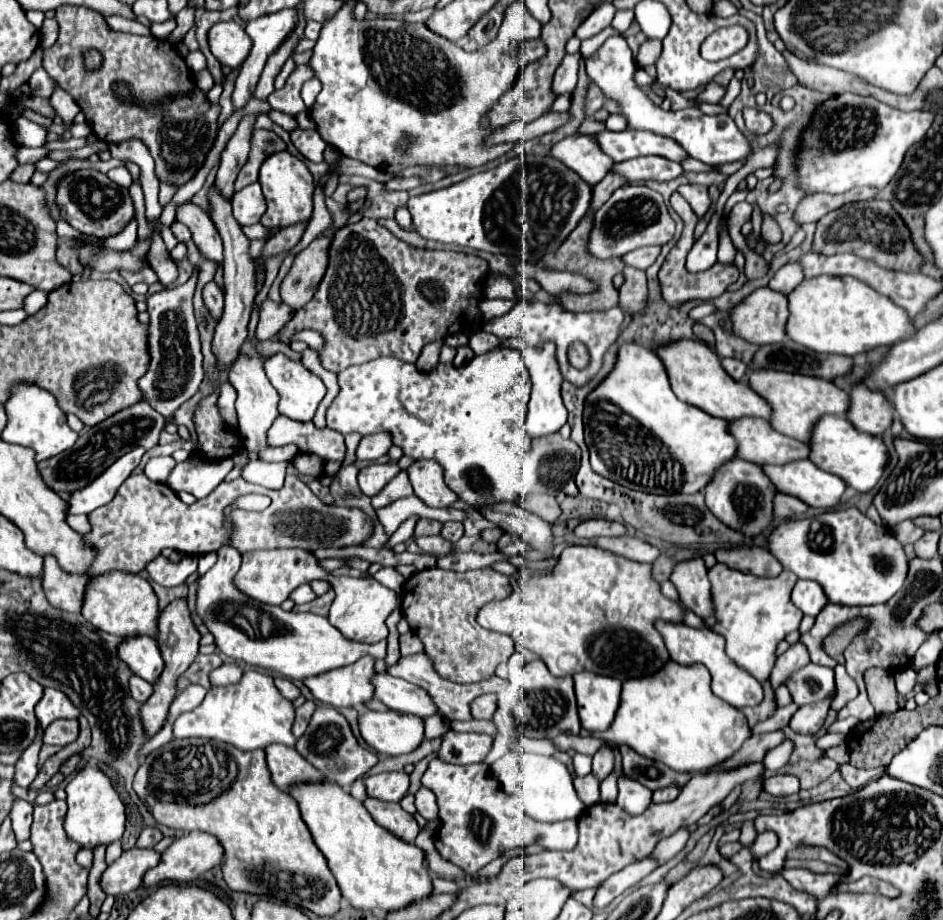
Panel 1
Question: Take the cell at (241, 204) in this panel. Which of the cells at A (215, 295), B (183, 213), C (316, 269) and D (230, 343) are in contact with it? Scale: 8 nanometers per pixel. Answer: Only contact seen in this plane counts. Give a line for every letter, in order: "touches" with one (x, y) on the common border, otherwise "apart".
A: apart
B: apart
C: apart
D: touches (232, 213)

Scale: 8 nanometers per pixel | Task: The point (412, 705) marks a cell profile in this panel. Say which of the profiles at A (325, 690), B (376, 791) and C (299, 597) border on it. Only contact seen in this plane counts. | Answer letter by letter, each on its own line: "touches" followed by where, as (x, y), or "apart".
A: touches (373, 683)
B: apart
C: apart

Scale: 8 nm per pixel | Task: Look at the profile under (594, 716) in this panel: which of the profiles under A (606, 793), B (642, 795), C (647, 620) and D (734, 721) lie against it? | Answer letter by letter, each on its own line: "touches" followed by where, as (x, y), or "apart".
A: apart
B: apart
C: touches (598, 674)
D: touches (616, 710)

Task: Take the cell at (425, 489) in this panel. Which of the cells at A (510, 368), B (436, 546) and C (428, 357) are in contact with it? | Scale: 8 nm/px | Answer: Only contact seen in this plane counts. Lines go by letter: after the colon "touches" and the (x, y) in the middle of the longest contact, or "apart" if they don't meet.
A: touches (442, 474)
B: apart
C: apart

